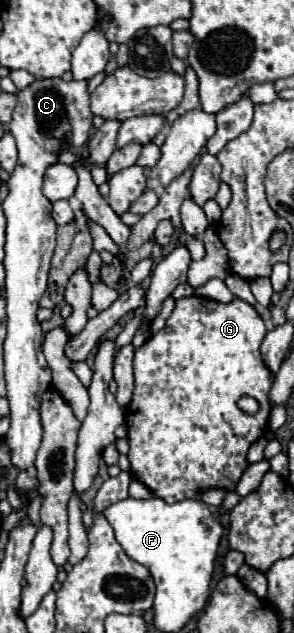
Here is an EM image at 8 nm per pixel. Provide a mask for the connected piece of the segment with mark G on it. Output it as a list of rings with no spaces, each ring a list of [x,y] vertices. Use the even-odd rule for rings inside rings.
[[[193,296],[177,300],[167,326],[135,352],[135,392],[125,410],[129,426],[127,456],[131,460],[131,476],[143,482],[155,496],[165,502],[179,502],[185,498],[197,498],[197,494],[207,488],[223,488],[227,492],[235,490],[247,468],[245,454],[249,446],[267,432],[271,410],[267,396],[275,376],[265,366],[259,352],[265,334],[267,330],[261,316],[241,298],[223,304]],[[241,396],[257,398],[261,404],[259,414],[249,416],[239,410],[237,400]]]

